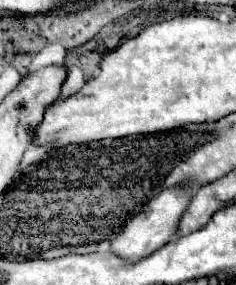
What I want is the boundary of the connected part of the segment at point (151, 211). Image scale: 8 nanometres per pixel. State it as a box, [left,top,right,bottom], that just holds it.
[110,190,192,262]

